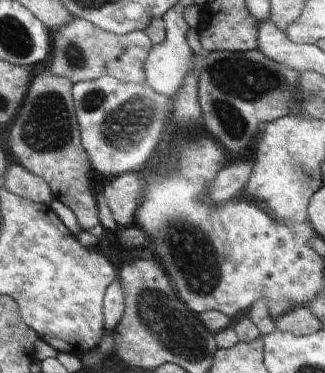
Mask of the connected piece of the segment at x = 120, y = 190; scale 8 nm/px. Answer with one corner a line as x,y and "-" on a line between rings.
123,173
99,181
105,204
112,212
114,222
120,228
127,228
135,225
134,212
143,198
144,180
136,173

